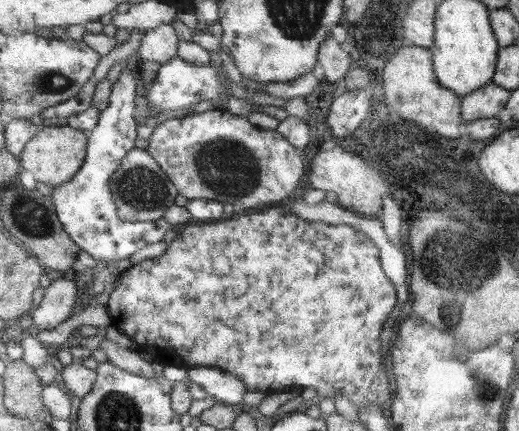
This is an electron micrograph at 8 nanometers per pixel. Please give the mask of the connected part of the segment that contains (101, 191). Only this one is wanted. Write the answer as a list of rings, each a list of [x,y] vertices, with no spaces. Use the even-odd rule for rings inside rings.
[[[130,64],[126,65],[124,72],[122,72],[122,76],[120,76],[118,81],[113,85],[110,106],[101,112],[99,123],[93,131],[89,132],[86,162],[70,182],[57,186],[50,195],[55,200],[55,207],[57,208],[57,213],[59,219],[62,221],[64,230],[71,235],[71,239],[75,240],[76,244],[79,244],[81,250],[86,251],[96,261],[103,260],[106,263],[130,258],[130,256],[136,254],[139,250],[149,245],[156,244],[157,242],[162,242],[164,238],[166,238],[168,230],[172,228],[172,224],[165,218],[144,222],[120,220],[119,211],[114,204],[111,193],[112,174],[120,168],[126,155],[136,148],[136,138],[138,138],[139,118],[137,117],[136,99],[139,97],[139,92],[136,92],[136,74],[134,73],[132,66],[130,66]]]

